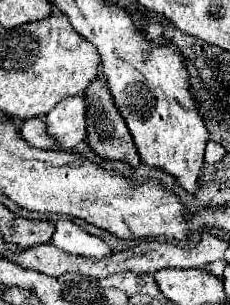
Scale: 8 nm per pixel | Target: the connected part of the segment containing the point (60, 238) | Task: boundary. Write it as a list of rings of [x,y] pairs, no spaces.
[[[68,219],[56,221],[52,245],[56,245],[66,253],[94,257],[94,259],[102,259],[112,253],[112,249],[100,237],[86,233],[82,227],[78,227],[74,221],[68,221]]]

